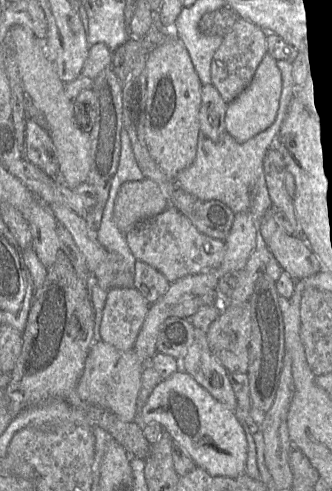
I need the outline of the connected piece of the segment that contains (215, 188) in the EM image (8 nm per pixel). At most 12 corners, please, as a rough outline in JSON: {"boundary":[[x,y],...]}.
{"boundary":[[279,59],[273,124],[243,143],[200,131],[177,186],[261,221],[273,205],[263,159],[295,96],[293,61]]}

